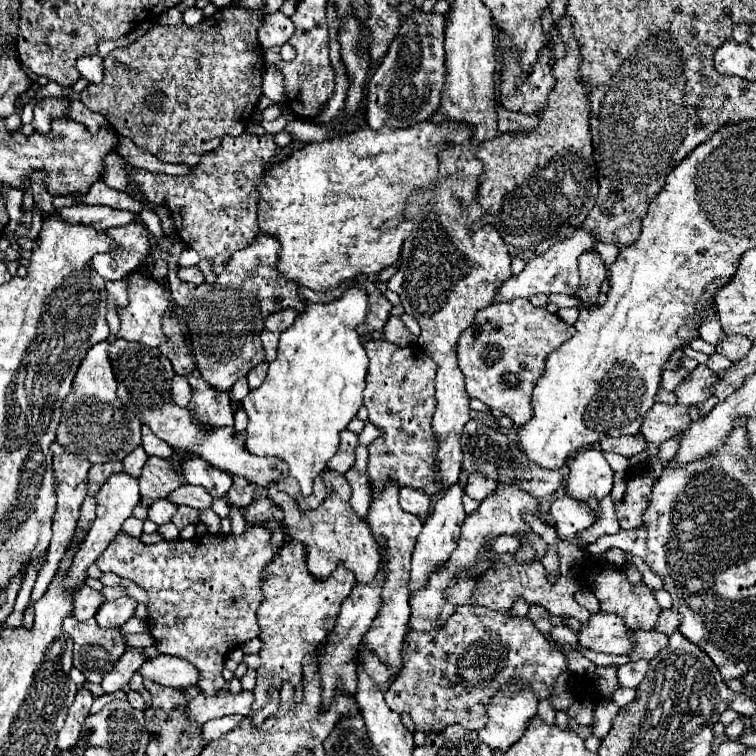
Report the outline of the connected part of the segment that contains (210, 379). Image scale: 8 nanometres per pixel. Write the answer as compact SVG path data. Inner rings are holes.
M264 234L258 236L254 244L232 256L232 262L214 284L200 284L184 308L182 318L188 326L192 356L202 378L216 392L228 392L236 380L244 378L264 360L264 348L262 344L254 344L254 340L264 330L266 316L286 308L298 314L306 310L306 304L298 298L298 286L278 274L276 260L278 240Z

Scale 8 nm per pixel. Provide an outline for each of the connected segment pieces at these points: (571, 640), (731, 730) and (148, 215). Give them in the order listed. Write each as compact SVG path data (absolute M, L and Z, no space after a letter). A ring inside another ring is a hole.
M552 626L552 630L548 632L548 636L552 636L552 640L560 646L560 648L578 648L578 640L576 640L576 634L572 632L572 628L566 628L566 626Z
M740 716L732 724L728 724L726 730L724 730L724 734L726 734L728 740L738 740L744 734L744 716Z
M144 210L144 212L140 212L140 218L142 218L142 222L146 224L146 228L148 228L156 238L162 238L162 236L164 236L164 234L162 234L160 220L158 220L158 216L156 216L152 210Z

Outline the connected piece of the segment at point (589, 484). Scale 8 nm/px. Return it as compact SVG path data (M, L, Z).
M584 450L584 452L580 452L570 462L570 474L568 474L564 492L566 492L566 496L570 496L574 500L580 500L580 502L588 502L590 498L600 500L606 494L610 494L610 490L612 490L612 478L614 478L614 472L608 466L604 454L600 450Z

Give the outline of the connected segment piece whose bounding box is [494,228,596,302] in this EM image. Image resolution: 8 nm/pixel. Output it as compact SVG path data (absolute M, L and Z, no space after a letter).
M578 228L568 240L560 242L560 244L554 244L548 252L544 254L536 254L528 264L526 268L518 274L518 276L512 276L510 280L506 280L502 284L502 288L498 290L494 302L500 302L500 300L514 300L516 296L524 296L524 298L530 298L534 294L554 294L554 292L562 292L562 294L570 294L576 290L576 284L578 284L578 256L582 252L586 252L588 248L592 248L596 244L596 240L592 240L592 236L588 236L588 232L584 232L582 228Z

